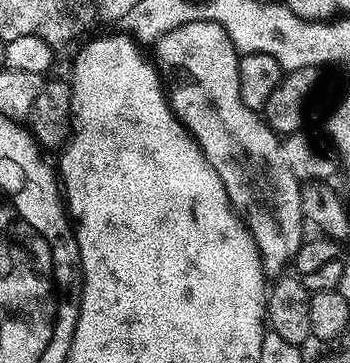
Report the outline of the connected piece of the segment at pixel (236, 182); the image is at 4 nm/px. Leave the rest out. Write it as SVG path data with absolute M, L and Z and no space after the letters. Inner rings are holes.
M192 18L188 24L176 23L171 27L155 41L153 51L154 63L165 81L171 111L198 142L205 158L209 158L231 199L232 208L240 212L243 192L253 192L241 190L241 164L247 156L257 156L261 150L265 152L269 130L261 126L264 117L248 106L243 97L239 49L217 22Z

